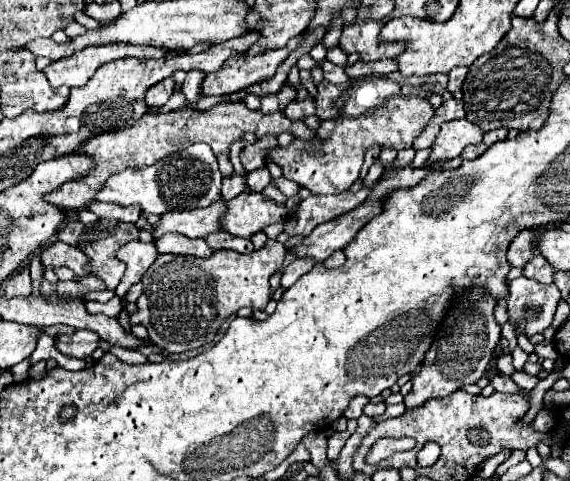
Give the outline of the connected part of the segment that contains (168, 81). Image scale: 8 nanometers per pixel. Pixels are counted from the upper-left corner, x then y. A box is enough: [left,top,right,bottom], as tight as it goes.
[146,78,174,108]

